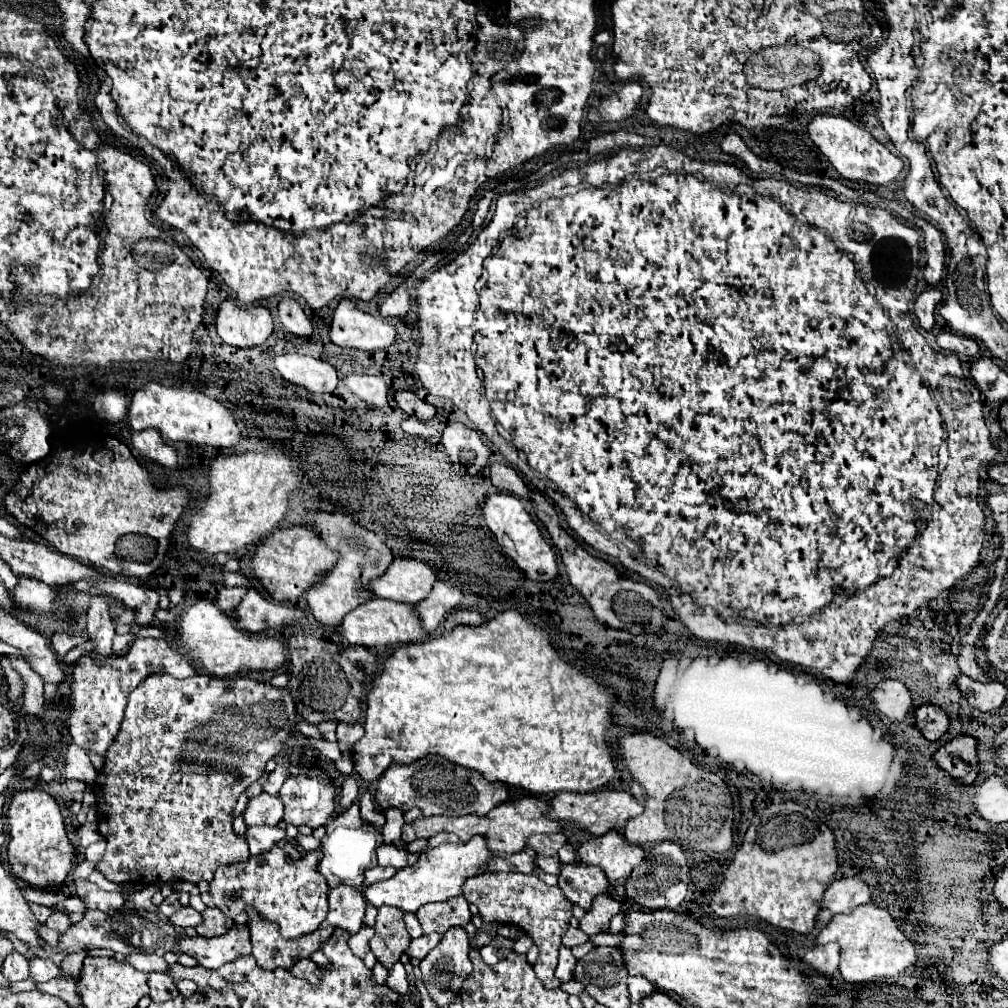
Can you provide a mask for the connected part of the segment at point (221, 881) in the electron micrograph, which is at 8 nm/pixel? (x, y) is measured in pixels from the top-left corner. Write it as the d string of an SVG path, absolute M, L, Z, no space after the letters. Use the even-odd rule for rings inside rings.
M274 846L270 852L250 856L246 862L218 868L210 882L210 894L216 906L228 906L228 910L238 910L238 904L252 904L260 916L280 926L284 938L298 938L318 930L328 912L328 886L318 876L320 858L320 850L306 852L302 858L290 858L282 846Z

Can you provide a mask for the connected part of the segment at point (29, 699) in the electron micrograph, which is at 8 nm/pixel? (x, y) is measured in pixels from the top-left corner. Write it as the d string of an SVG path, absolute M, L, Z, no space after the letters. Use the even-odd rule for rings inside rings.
M8 654L8 658L12 660L14 670L18 670L26 682L24 688L24 710L30 716L40 716L42 714L42 704L44 704L44 682L42 678L38 678L38 674L30 668L30 664L24 658L18 658L14 654Z

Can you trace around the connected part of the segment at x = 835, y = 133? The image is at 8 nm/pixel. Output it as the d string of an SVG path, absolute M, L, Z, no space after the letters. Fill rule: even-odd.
M816 116L808 124L808 132L812 142L818 146L818 150L834 164L834 168L850 180L864 180L868 184L882 184L886 180L896 180L900 172L904 170L904 160L900 156L894 156L886 146L882 146L870 132L858 128L846 118L840 116Z

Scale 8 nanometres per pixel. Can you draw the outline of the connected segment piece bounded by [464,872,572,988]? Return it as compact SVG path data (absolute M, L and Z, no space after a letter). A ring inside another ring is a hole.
M484 872L478 876L472 876L464 884L464 898L470 904L476 904L480 910L480 916L484 920L484 926L478 930L478 938L472 940L472 946L480 948L488 944L496 930L492 930L492 922L504 922L504 924L516 924L524 928L528 936L538 944L540 958L536 960L534 972L538 980L546 988L560 988L562 980L554 976L556 962L558 962L558 948L562 946L562 934L570 926L572 918L572 902L564 896L564 892L558 886L544 884L538 876L528 874L514 874L514 872Z

